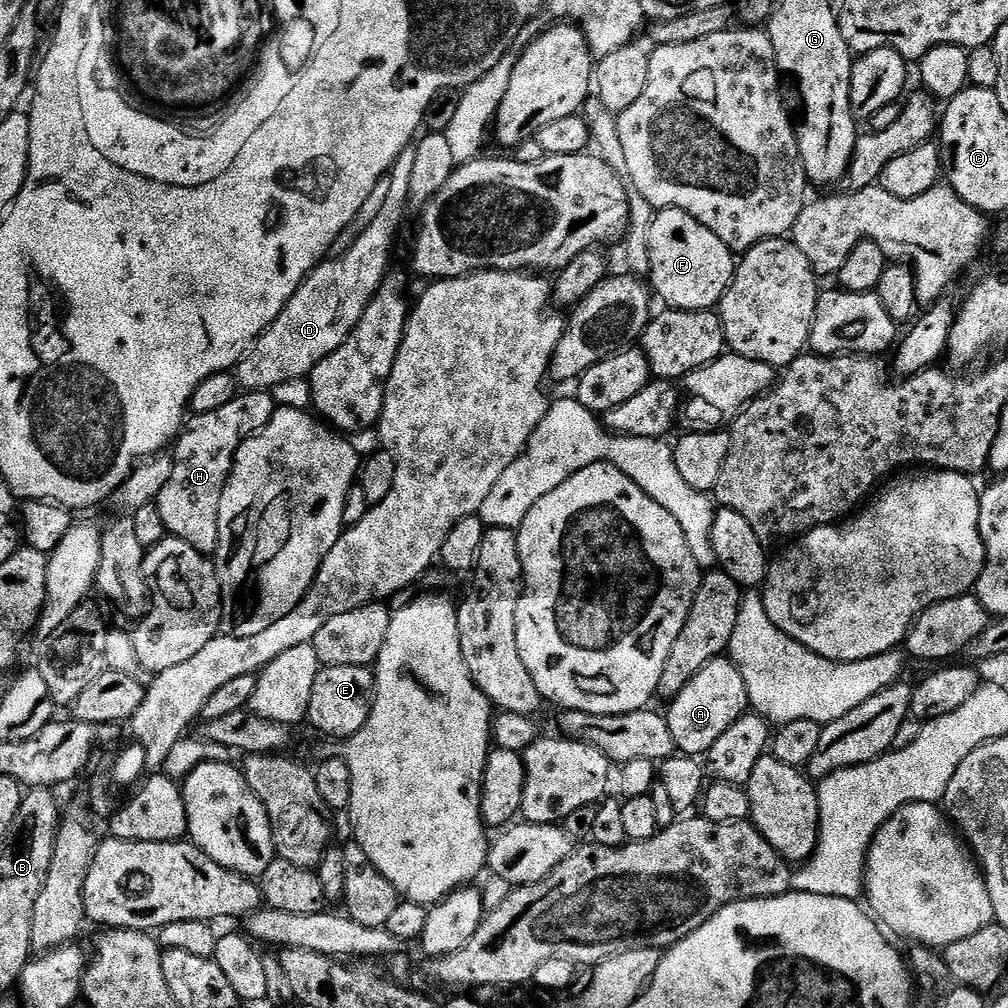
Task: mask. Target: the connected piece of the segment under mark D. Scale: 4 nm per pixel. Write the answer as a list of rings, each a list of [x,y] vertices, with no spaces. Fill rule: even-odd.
[[[415,142],[406,146],[389,172],[391,189],[378,218],[361,234],[343,255],[325,259],[298,286],[294,298],[286,302],[282,314],[270,322],[267,330],[245,352],[234,369],[235,380],[241,389],[258,392],[277,388],[282,382],[311,377],[312,371],[356,328],[366,306],[389,275],[388,263],[392,260],[392,246],[410,209],[410,177],[418,155]]]

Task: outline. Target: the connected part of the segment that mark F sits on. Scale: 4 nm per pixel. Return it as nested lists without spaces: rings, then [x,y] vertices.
[[[661,208],[655,213],[649,234],[648,276],[651,291],[659,299],[661,296],[669,309],[681,308],[683,312],[715,309],[734,278],[737,263],[726,242],[690,214],[677,208]]]

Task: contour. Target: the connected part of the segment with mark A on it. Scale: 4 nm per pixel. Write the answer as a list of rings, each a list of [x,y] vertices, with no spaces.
[[[717,658],[706,662],[694,678],[669,703],[666,719],[670,726],[677,751],[681,755],[701,757],[707,755],[710,746],[722,736],[723,731],[745,715],[748,703],[746,682],[742,682],[742,674],[728,658]]]

